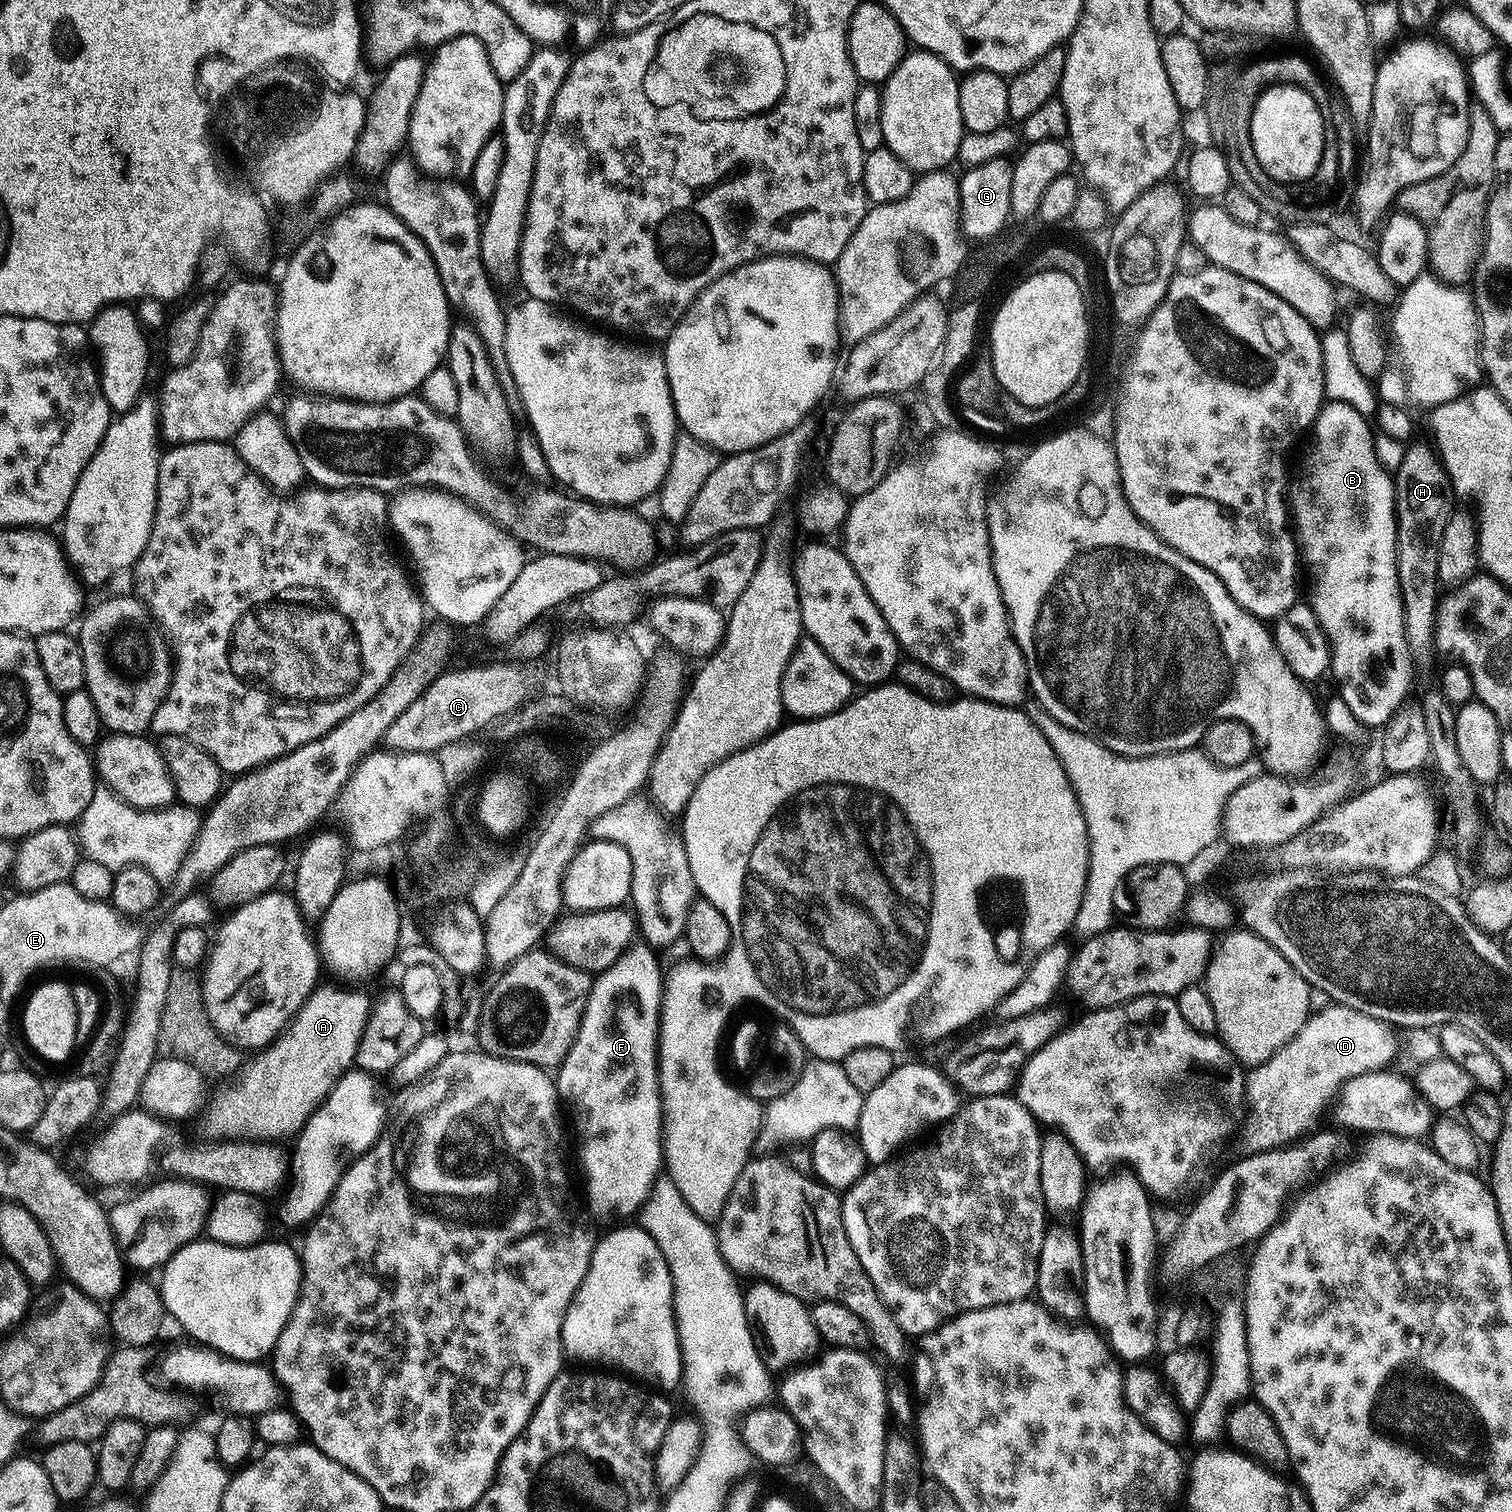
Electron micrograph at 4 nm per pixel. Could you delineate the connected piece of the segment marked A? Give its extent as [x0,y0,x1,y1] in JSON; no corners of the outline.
[210,983,373,1142]

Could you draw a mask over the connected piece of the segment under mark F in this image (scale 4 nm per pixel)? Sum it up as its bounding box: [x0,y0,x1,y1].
[555,942,664,1216]

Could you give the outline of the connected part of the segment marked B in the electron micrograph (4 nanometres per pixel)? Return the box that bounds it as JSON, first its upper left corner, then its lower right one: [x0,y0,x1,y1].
[1290,402,1414,729]

